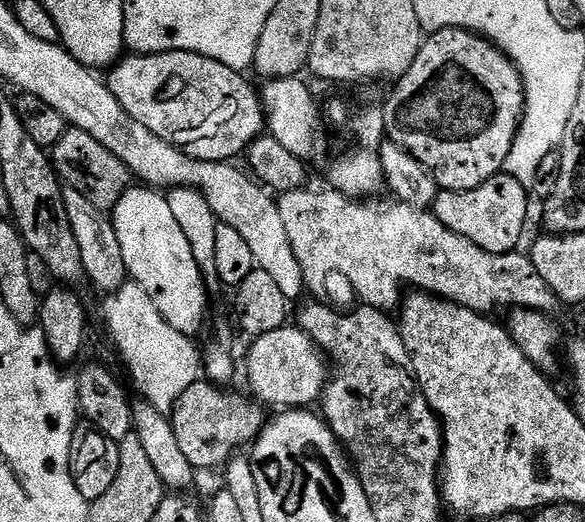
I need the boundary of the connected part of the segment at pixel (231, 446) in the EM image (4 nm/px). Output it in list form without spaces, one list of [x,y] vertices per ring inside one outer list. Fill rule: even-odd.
[[[196,381],[181,393],[175,406],[169,412],[171,428],[181,445],[181,453],[192,467],[219,467],[231,462],[239,451],[254,443],[263,432],[265,418],[264,408],[258,402],[246,403],[239,395],[230,395],[227,389],[210,381]],[[235,451],[235,452],[234,452]]]

